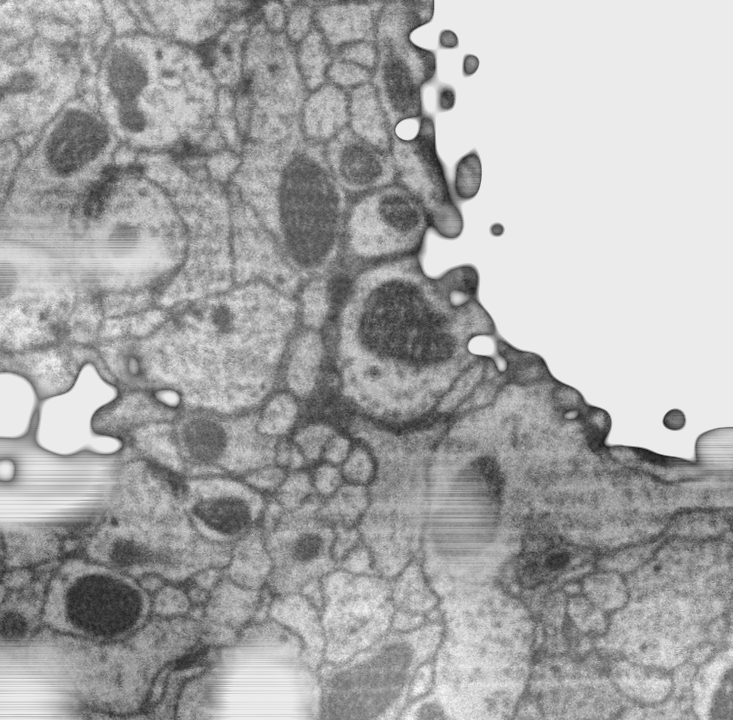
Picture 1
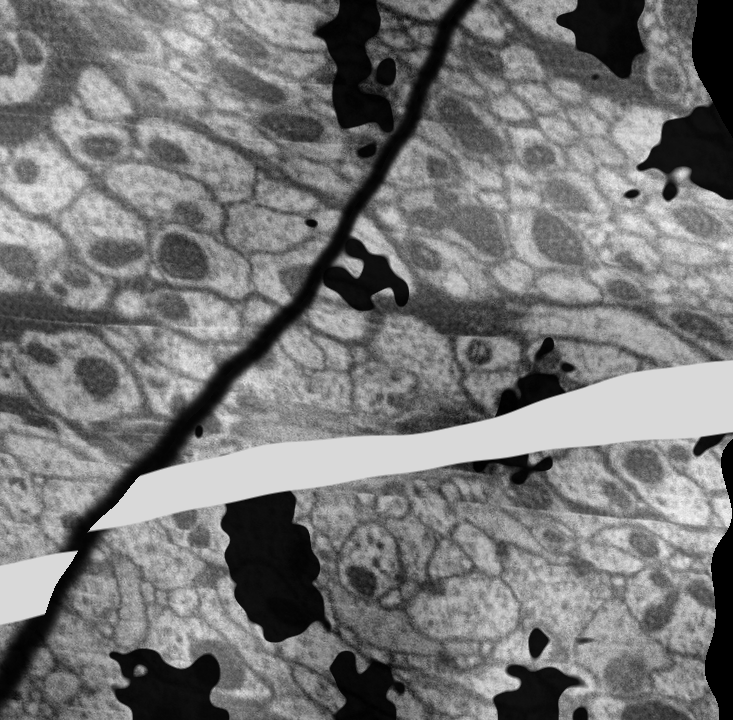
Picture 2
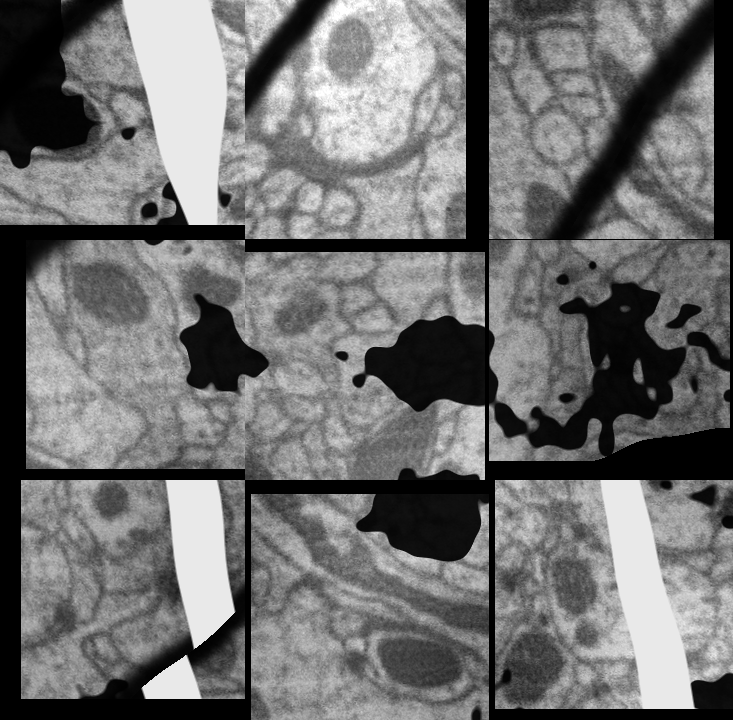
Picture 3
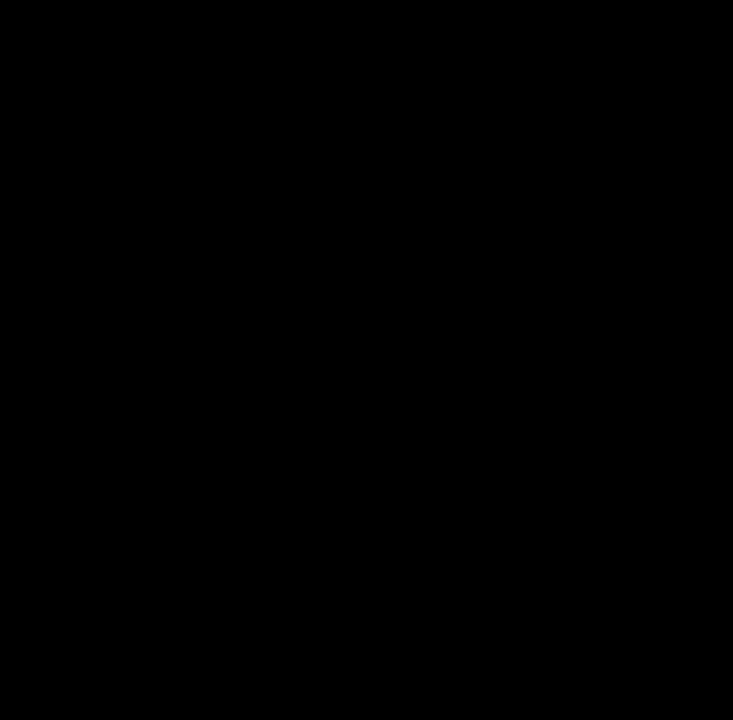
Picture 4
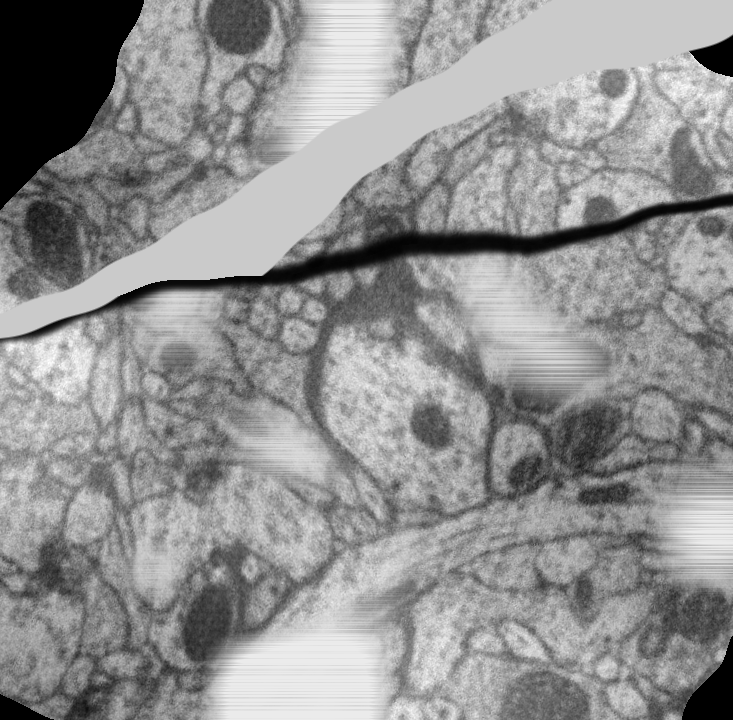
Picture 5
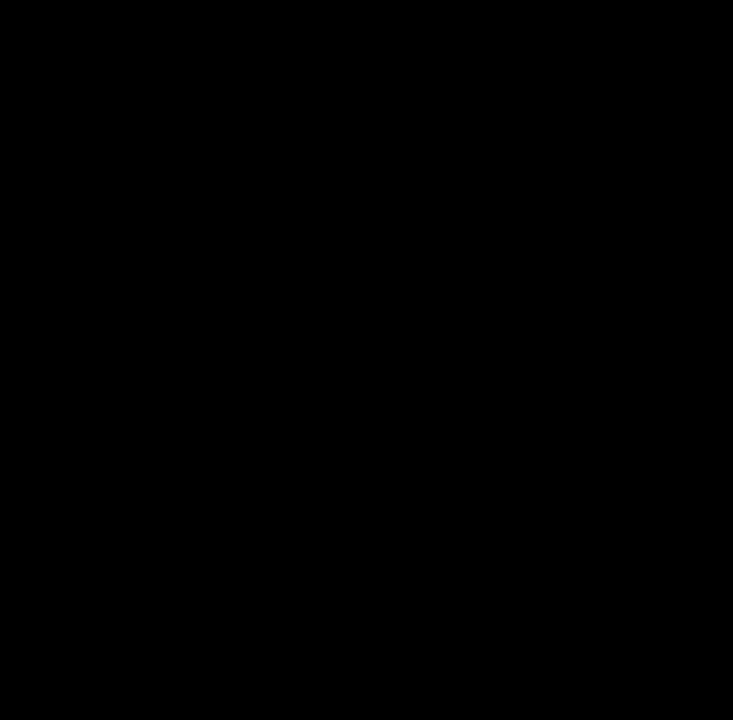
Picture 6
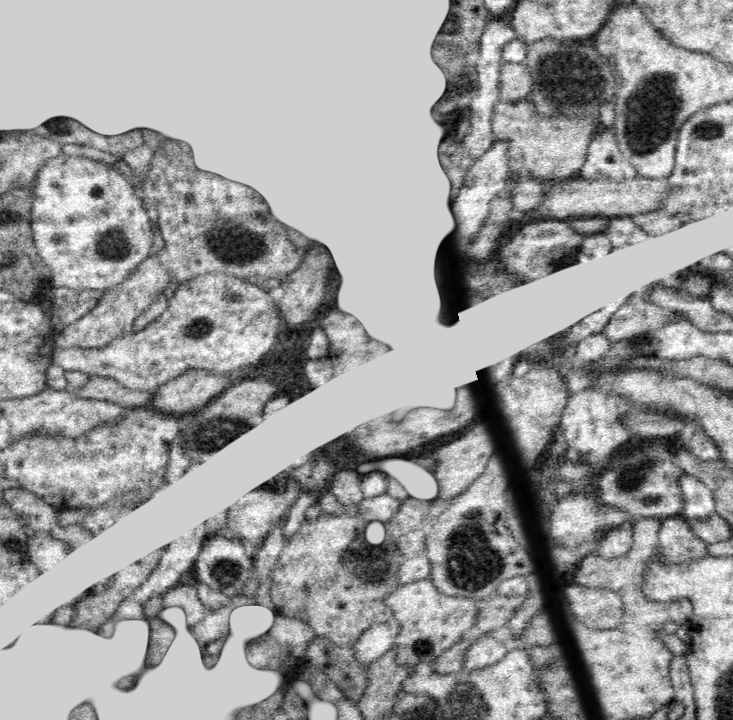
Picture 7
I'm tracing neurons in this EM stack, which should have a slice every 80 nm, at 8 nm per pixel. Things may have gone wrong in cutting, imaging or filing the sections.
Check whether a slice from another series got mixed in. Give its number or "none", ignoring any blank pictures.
2

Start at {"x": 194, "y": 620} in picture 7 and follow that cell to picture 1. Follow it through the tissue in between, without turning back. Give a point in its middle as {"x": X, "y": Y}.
{"x": 173, "y": 602}

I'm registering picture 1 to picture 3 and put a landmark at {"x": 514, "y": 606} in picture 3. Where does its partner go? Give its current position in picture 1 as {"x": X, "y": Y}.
{"x": 61, "y": 82}

